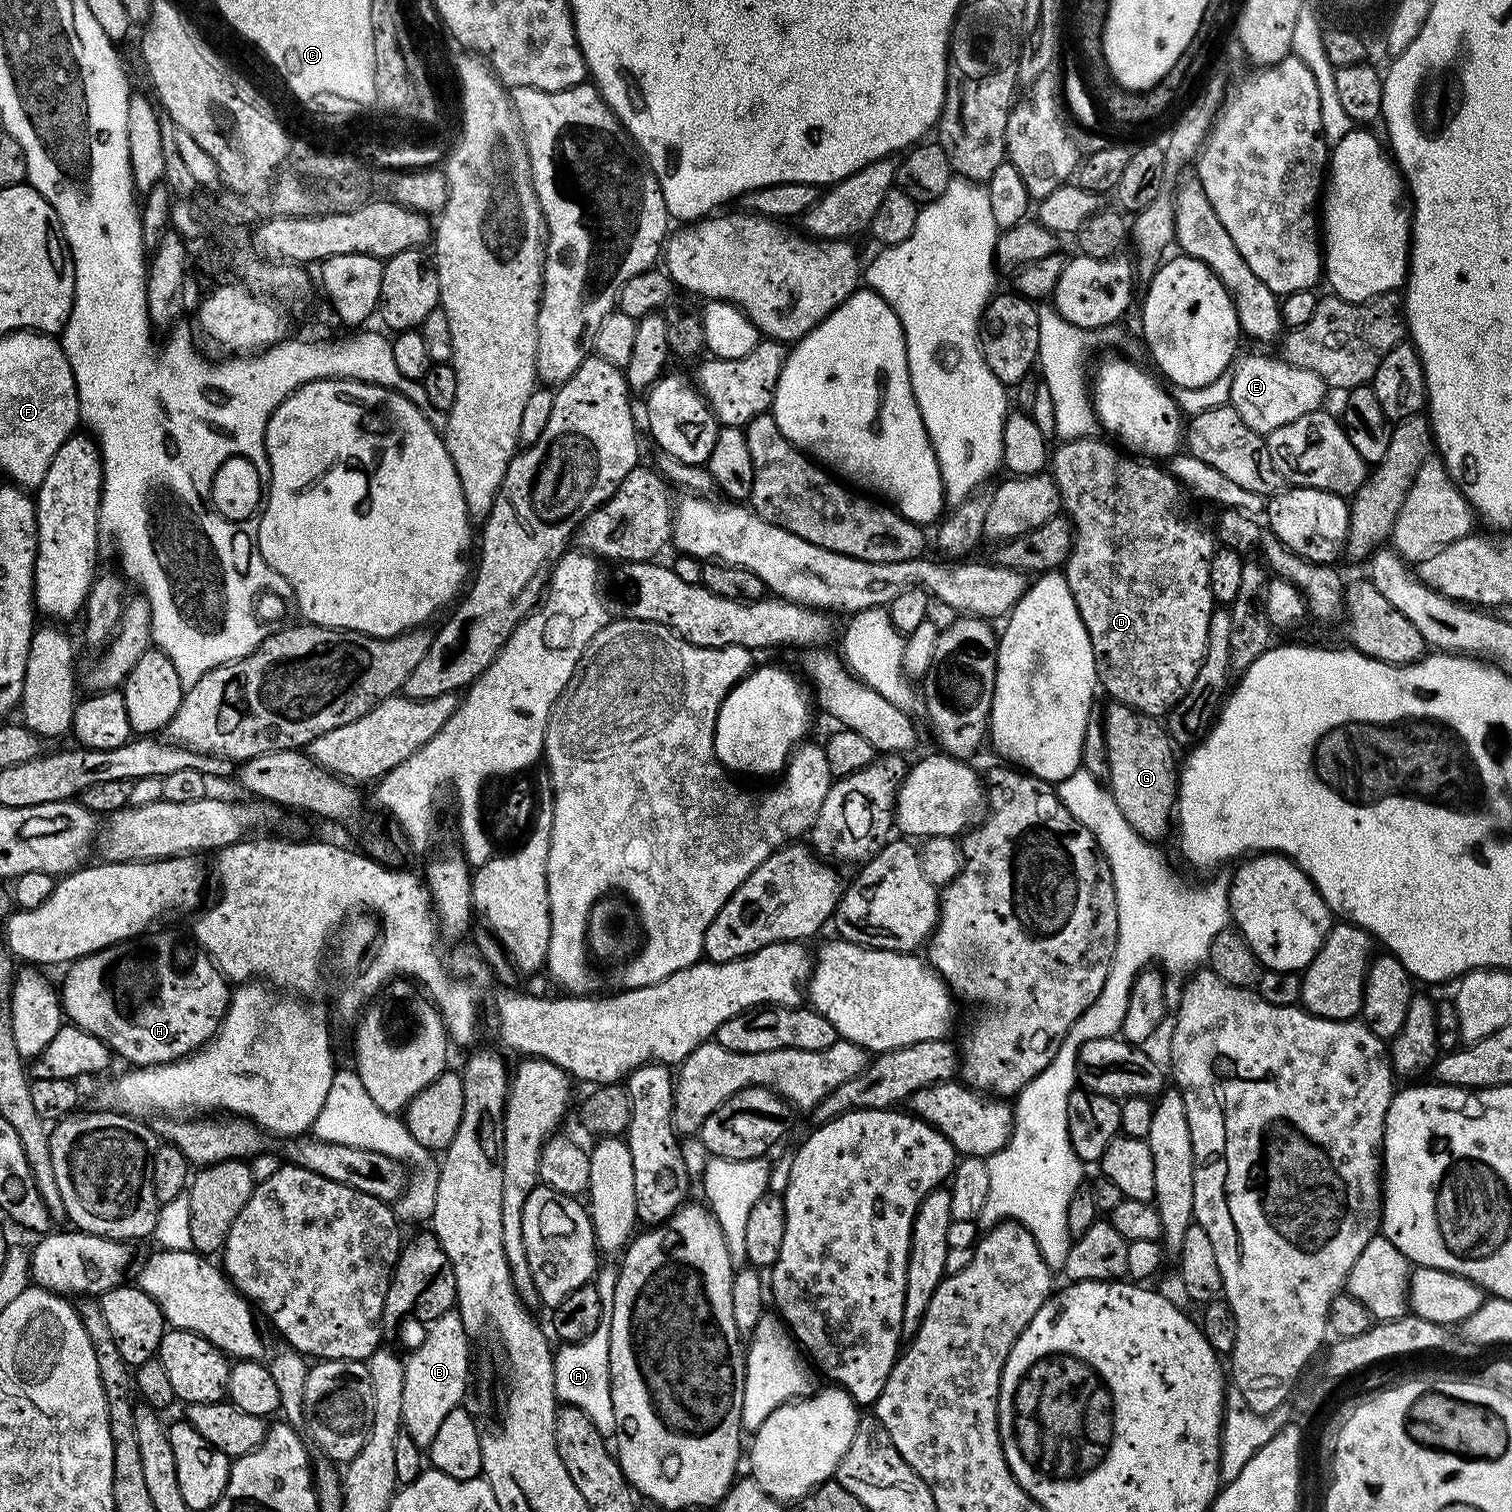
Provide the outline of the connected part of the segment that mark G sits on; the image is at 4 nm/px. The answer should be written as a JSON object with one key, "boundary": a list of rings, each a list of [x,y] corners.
{"boundary":[[[1115,702],[1109,703],[1109,708],[1105,707],[1103,709],[1104,714],[1104,733],[1106,734],[1106,750],[1108,757],[1110,758],[1110,774],[1106,781],[1106,787],[1109,792],[1111,792],[1114,802],[1118,802],[1118,810],[1122,810],[1122,818],[1126,818],[1126,822],[1130,822],[1130,826],[1134,826],[1134,830],[1138,833],[1143,840],[1149,842],[1160,842],[1164,835],[1168,832],[1168,827],[1173,827],[1174,824],[1174,813],[1176,810],[1176,790],[1178,787],[1178,756],[1172,753],[1174,750],[1174,744],[1172,740],[1169,739],[1169,735],[1166,731],[1165,725],[1161,723],[1159,719],[1155,716],[1148,716],[1145,712],[1139,712],[1134,710],[1130,706],[1125,704],[1118,704]]]}

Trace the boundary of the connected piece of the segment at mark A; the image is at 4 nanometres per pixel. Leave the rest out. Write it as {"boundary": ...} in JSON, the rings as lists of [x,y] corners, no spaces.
{"boundary":[[[601,1265],[594,1277],[600,1300],[602,1302],[601,1320],[598,1328],[580,1342],[563,1343],[553,1355],[555,1364],[555,1392],[557,1399],[567,1407],[582,1410],[600,1434],[606,1438],[613,1437],[617,1428],[617,1419],[614,1418],[613,1402],[610,1397],[610,1370],[609,1370],[609,1344],[610,1321],[614,1312],[614,1289],[617,1286],[619,1269],[615,1266]]]}

